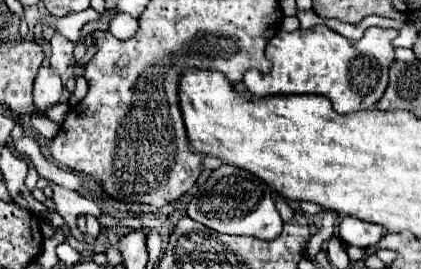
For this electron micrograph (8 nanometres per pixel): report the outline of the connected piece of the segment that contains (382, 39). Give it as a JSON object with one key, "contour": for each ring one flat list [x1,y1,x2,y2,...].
{"contour":[[314,26,310,30,284,32,280,30,266,46,266,58,272,62,272,72,262,74,260,70,248,70,244,74,244,84,254,96,272,96,272,94,322,94,328,96,338,114,350,114,358,110,372,108,384,94,388,86,388,70,394,62,392,38,398,36,398,30,368,28,360,40,348,40,326,26]]}

